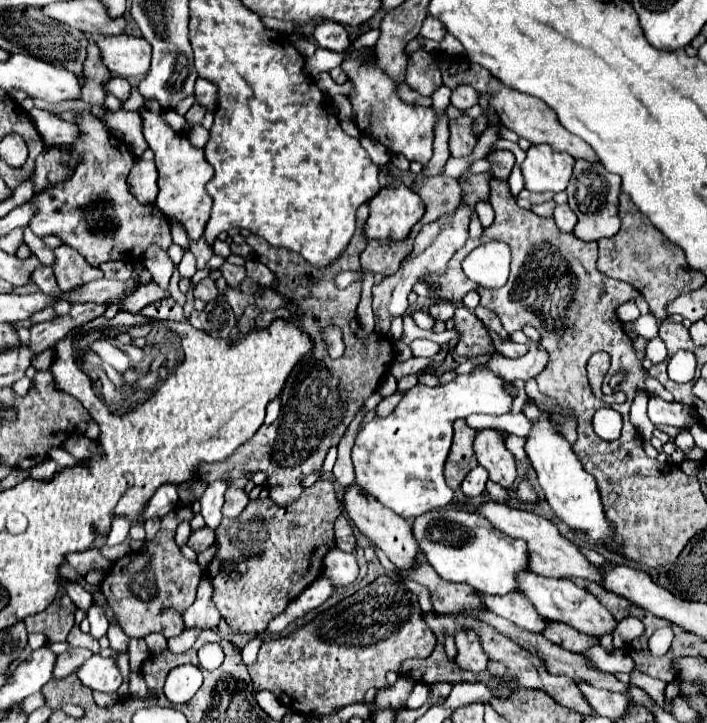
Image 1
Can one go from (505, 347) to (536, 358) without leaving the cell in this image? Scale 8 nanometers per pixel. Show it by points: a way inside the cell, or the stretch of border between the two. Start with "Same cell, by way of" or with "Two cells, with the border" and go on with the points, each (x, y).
Two cells, with the border (497, 352), (509, 358), (520, 358), (520, 356), (528, 353), (528, 344), (521, 344), (511, 339)

